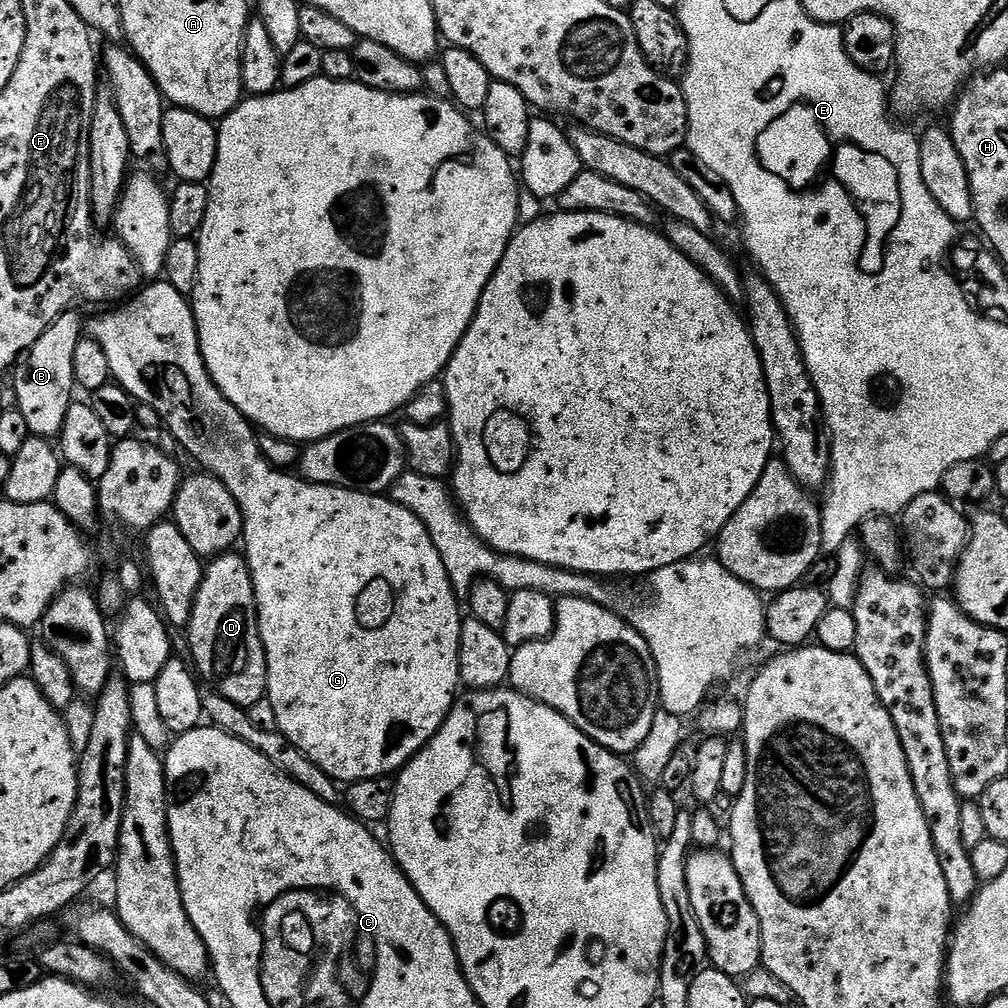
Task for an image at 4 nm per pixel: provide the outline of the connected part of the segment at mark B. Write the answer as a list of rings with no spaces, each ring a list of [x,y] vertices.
[[[76,310],[66,311],[44,331],[34,346],[19,356],[10,369],[12,392],[16,395],[14,407],[22,414],[33,437],[56,438],[60,435],[62,422],[66,422],[66,410],[74,402],[72,359],[80,339],[80,316]]]

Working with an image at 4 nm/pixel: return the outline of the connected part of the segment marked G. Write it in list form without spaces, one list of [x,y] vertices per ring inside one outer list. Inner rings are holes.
[[[160,278],[155,282],[148,282],[143,285],[129,299],[127,302],[121,303],[113,312],[105,314],[101,320],[96,320],[92,324],[92,332],[90,332],[91,339],[96,340],[98,346],[102,348],[106,356],[106,362],[108,363],[108,370],[111,379],[115,383],[119,384],[129,396],[132,397],[133,401],[137,405],[143,406],[145,404],[148,408],[153,408],[158,415],[164,419],[164,424],[168,427],[168,432],[201,464],[205,473],[214,475],[218,478],[218,482],[222,482],[222,486],[226,486],[226,490],[230,490],[230,494],[234,498],[234,502],[238,502],[240,507],[240,513],[242,514],[242,522],[244,523],[244,530],[242,533],[242,555],[248,562],[248,569],[252,575],[252,593],[256,596],[256,622],[260,626],[260,641],[264,647],[264,657],[266,658],[266,674],[268,675],[268,690],[266,698],[270,702],[270,706],[274,706],[274,718],[276,719],[276,727],[280,734],[284,735],[285,738],[297,748],[298,751],[303,754],[306,759],[310,762],[319,766],[322,771],[329,776],[332,781],[339,782],[344,786],[351,786],[357,784],[360,780],[379,780],[381,778],[391,777],[393,774],[399,773],[400,769],[411,760],[414,754],[418,754],[422,749],[428,745],[430,738],[434,738],[434,734],[442,726],[442,722],[450,714],[452,705],[456,703],[458,699],[458,691],[461,687],[460,683],[460,626],[462,623],[462,615],[460,616],[460,608],[456,605],[458,600],[458,594],[452,588],[452,584],[448,581],[448,575],[444,570],[444,563],[442,562],[438,550],[434,546],[432,539],[430,538],[428,531],[426,530],[420,519],[411,512],[406,510],[402,505],[397,504],[395,500],[389,498],[384,494],[377,494],[375,492],[361,492],[355,488],[339,488],[338,486],[330,486],[329,484],[312,484],[309,480],[303,478],[297,478],[295,475],[289,474],[287,471],[273,468],[272,465],[264,461],[263,456],[260,455],[260,441],[258,439],[258,432],[255,427],[242,415],[231,402],[229,402],[225,396],[220,393],[218,386],[210,378],[210,374],[206,370],[204,365],[204,359],[200,353],[200,343],[198,342],[198,334],[196,333],[196,320],[192,316],[192,306],[189,297],[185,293],[174,290],[174,286],[170,286],[167,280]]]

